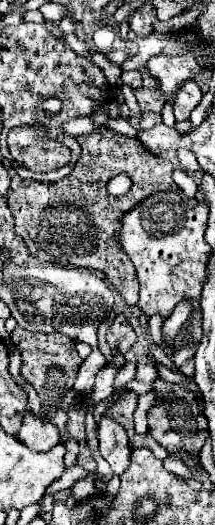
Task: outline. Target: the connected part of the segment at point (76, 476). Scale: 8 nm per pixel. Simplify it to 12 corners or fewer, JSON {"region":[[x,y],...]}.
{"region":[[79,465],[67,469],[49,489],[71,489],[79,479],[89,477],[89,471]]}

